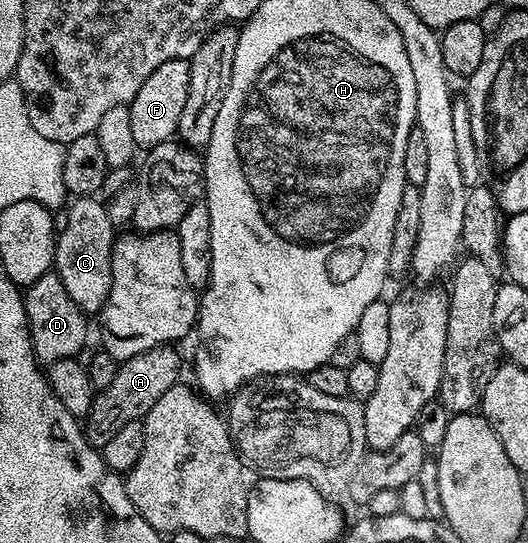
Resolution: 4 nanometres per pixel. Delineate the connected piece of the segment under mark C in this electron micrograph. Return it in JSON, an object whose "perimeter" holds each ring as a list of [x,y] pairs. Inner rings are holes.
{"perimeter":[[[72,197],[66,203],[66,210],[67,215],[64,216],[63,222],[61,218],[61,225],[57,230],[53,273],[59,277],[61,284],[65,286],[65,292],[69,292],[69,300],[73,300],[73,304],[77,304],[77,308],[83,310],[84,314],[95,316],[103,307],[111,287],[111,249],[115,246],[117,230],[109,220],[106,205],[98,197]]]}

